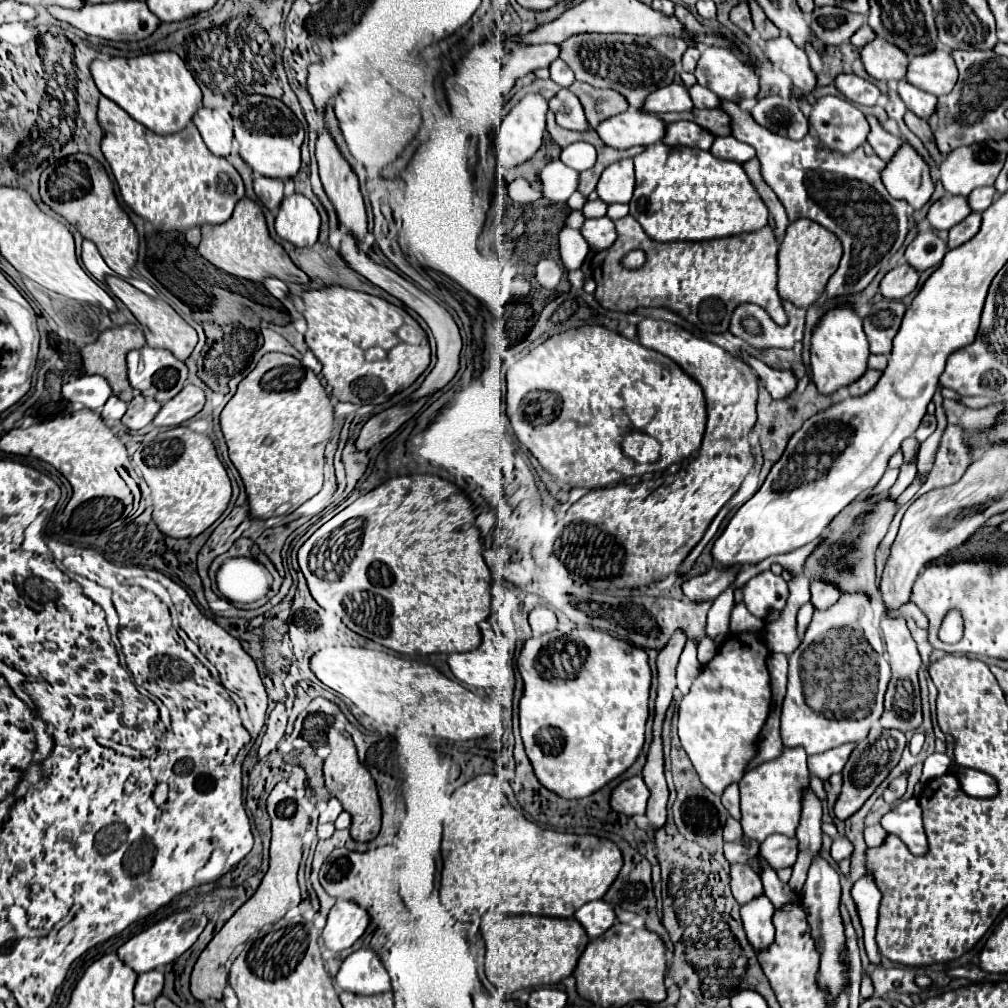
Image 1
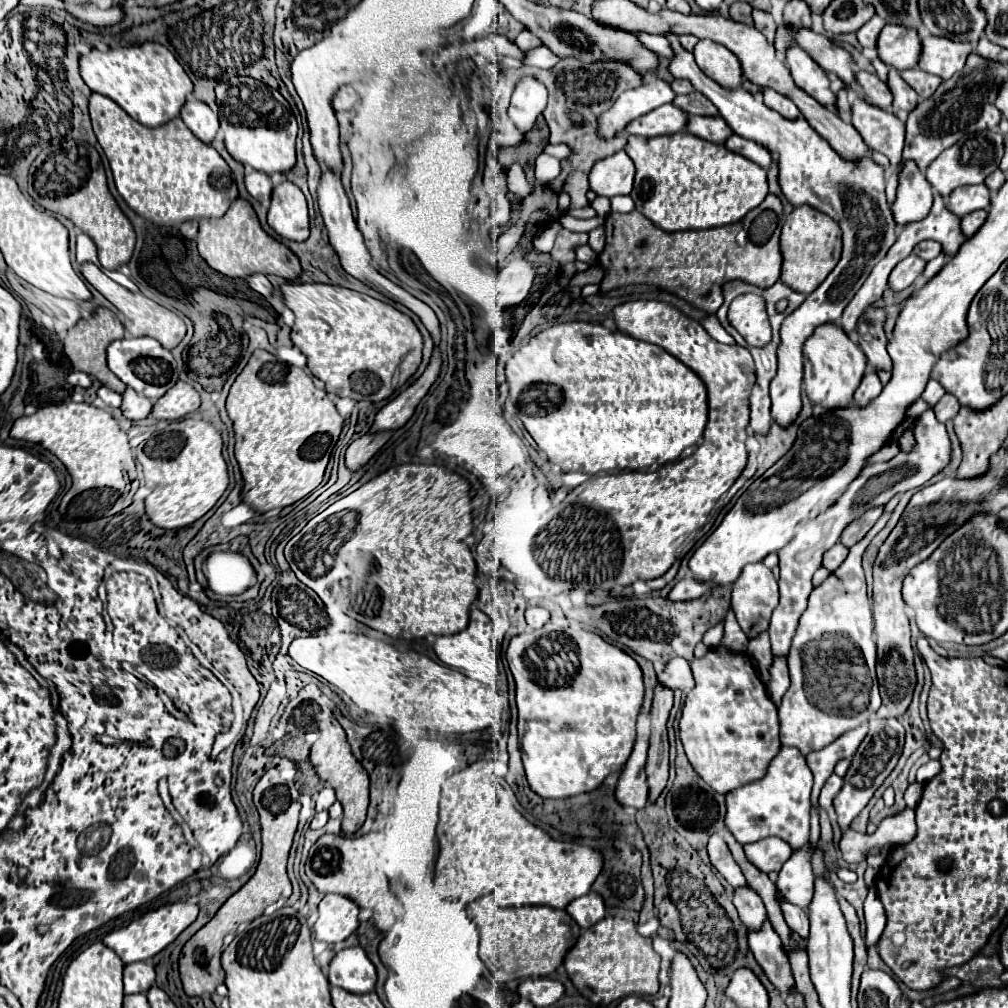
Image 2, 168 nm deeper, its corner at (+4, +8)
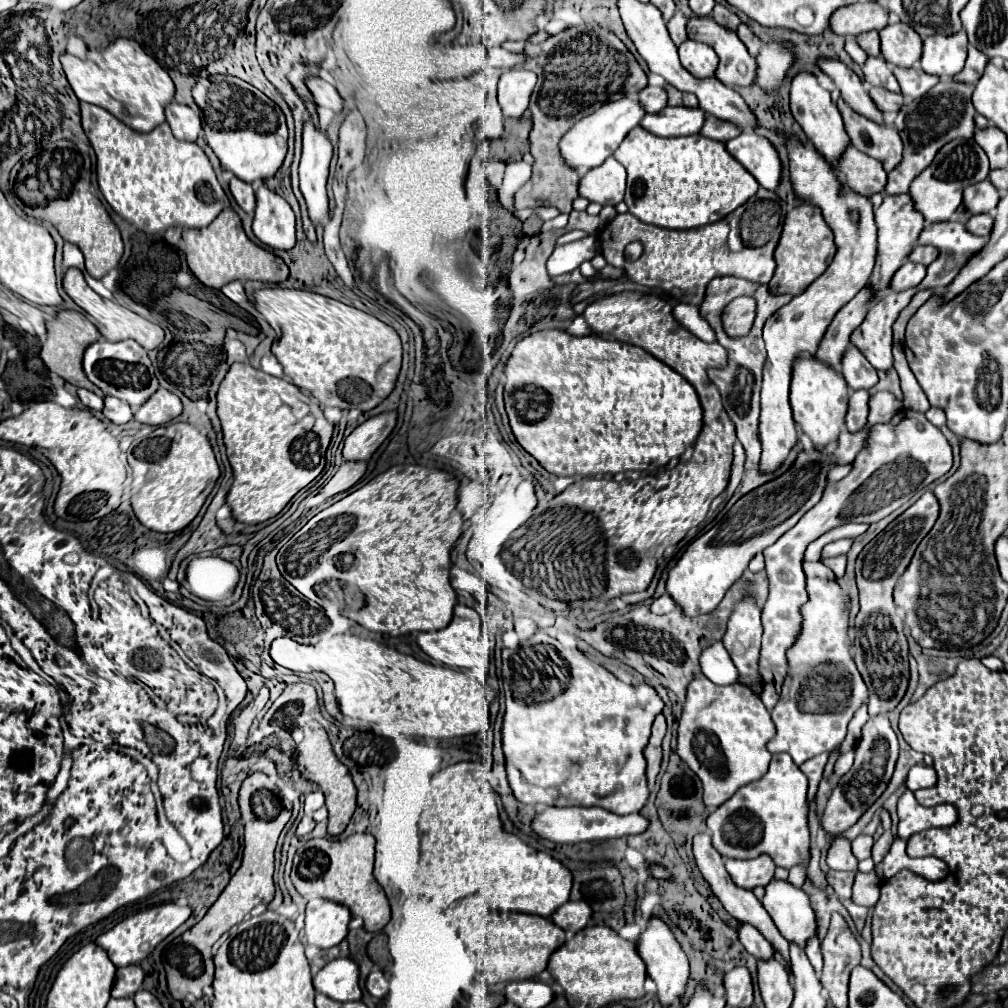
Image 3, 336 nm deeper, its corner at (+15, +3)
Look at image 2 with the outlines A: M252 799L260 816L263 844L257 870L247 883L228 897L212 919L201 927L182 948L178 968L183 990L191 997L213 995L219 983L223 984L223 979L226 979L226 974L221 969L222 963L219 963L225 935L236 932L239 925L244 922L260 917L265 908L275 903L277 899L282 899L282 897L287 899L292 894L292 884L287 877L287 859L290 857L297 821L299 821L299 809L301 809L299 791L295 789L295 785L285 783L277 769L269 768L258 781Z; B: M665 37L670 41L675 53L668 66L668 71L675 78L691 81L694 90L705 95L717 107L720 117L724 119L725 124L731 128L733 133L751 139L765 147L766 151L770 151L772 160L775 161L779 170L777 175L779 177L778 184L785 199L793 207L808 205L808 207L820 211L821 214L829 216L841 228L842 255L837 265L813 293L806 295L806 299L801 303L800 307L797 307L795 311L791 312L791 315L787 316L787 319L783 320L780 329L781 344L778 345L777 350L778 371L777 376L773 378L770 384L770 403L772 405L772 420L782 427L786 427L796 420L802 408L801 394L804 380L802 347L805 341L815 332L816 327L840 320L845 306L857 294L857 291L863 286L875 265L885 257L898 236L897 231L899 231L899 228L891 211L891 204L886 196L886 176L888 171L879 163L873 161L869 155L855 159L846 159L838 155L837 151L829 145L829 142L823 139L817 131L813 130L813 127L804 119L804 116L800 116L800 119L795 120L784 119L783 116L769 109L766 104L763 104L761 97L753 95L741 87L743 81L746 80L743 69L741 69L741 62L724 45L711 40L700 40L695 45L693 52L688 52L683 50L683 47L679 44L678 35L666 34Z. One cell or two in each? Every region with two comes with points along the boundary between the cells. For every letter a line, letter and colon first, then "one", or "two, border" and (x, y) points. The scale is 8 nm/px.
A: one
B: two, border (692, 52), (696, 64), (709, 77), (726, 88), (741, 87)

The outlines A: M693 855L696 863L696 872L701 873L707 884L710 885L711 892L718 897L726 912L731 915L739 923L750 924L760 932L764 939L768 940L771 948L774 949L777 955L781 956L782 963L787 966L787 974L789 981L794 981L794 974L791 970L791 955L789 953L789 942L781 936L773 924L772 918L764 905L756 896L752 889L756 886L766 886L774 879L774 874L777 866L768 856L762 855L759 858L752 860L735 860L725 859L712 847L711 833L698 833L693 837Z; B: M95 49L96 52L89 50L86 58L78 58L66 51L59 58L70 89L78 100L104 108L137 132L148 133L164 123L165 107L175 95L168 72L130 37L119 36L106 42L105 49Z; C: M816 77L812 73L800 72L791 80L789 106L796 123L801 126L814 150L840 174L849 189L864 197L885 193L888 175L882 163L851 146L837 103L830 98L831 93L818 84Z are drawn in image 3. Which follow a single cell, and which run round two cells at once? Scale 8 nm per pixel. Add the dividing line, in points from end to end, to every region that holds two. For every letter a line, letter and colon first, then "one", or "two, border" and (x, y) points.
A: two, border (725, 859), (724, 867), (731, 880), (737, 886), (751, 891)
B: one
C: two, border (850, 144), (836, 164), (839, 173)

